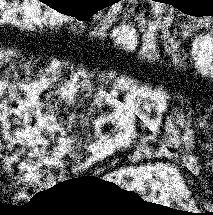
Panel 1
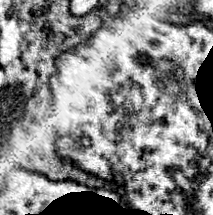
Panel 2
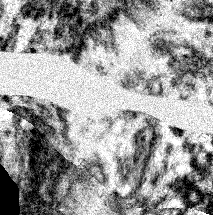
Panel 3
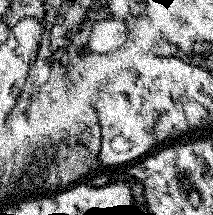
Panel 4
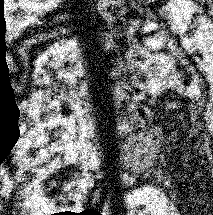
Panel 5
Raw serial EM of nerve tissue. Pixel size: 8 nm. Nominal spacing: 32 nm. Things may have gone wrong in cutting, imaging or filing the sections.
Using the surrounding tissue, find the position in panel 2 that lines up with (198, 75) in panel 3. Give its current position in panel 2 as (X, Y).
(180, 96)

